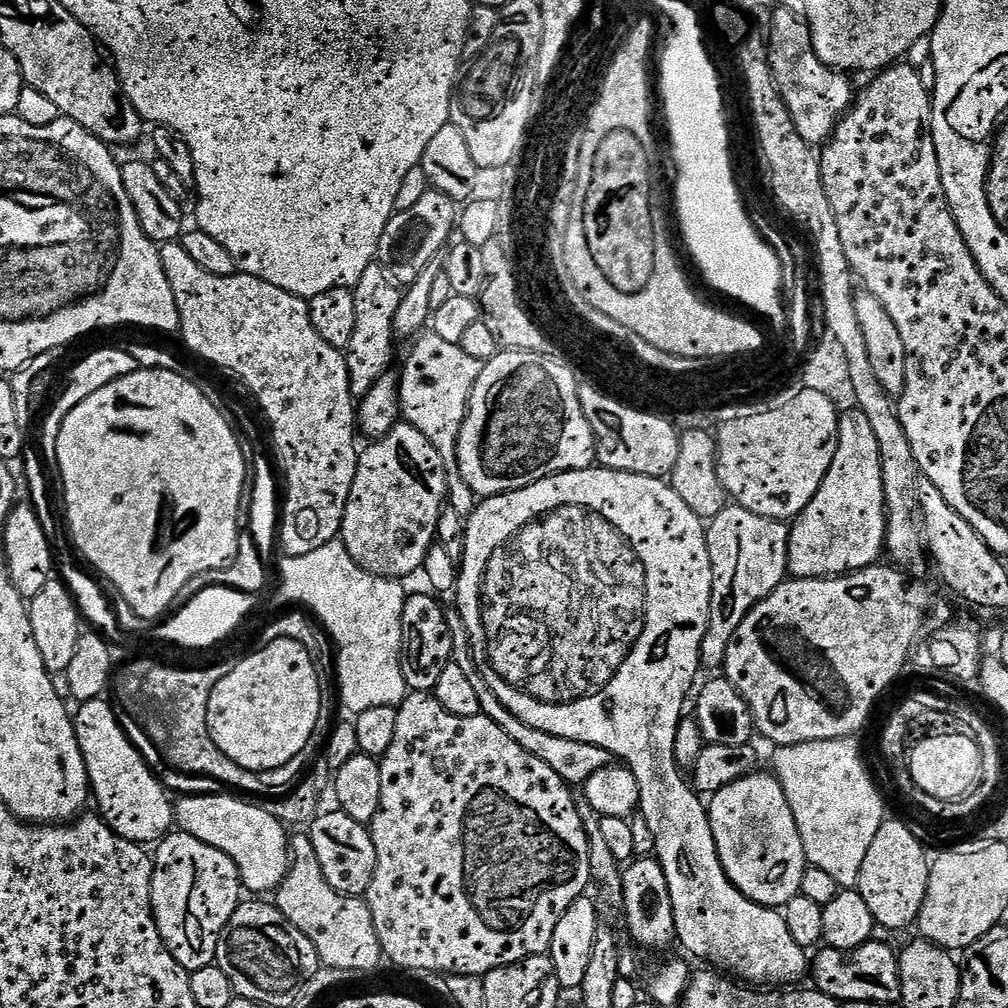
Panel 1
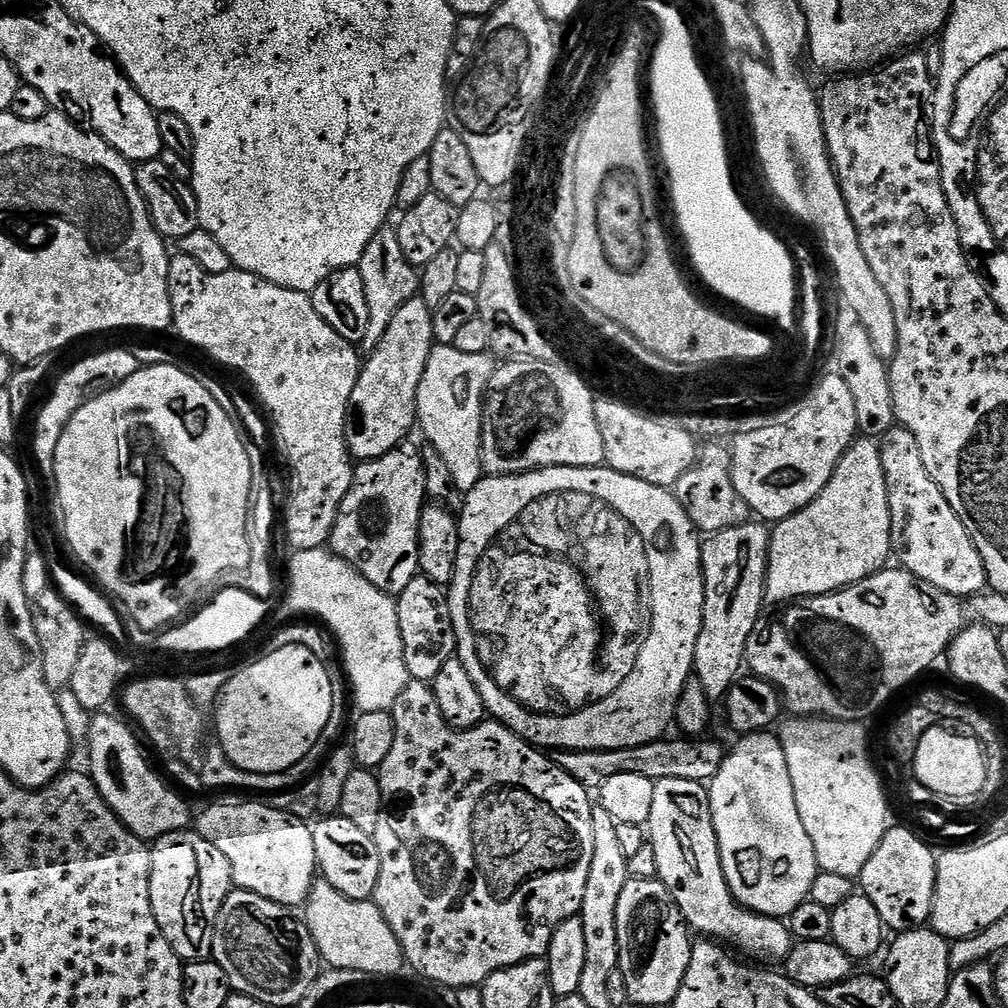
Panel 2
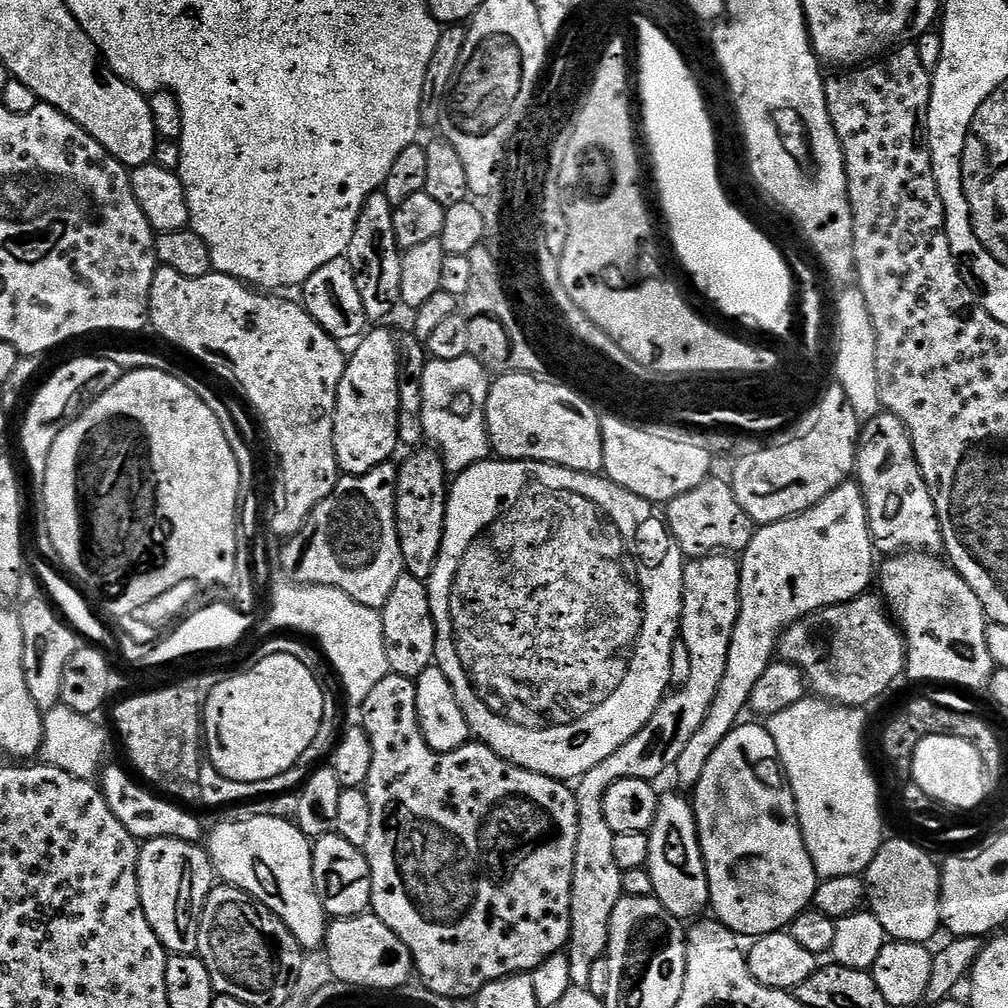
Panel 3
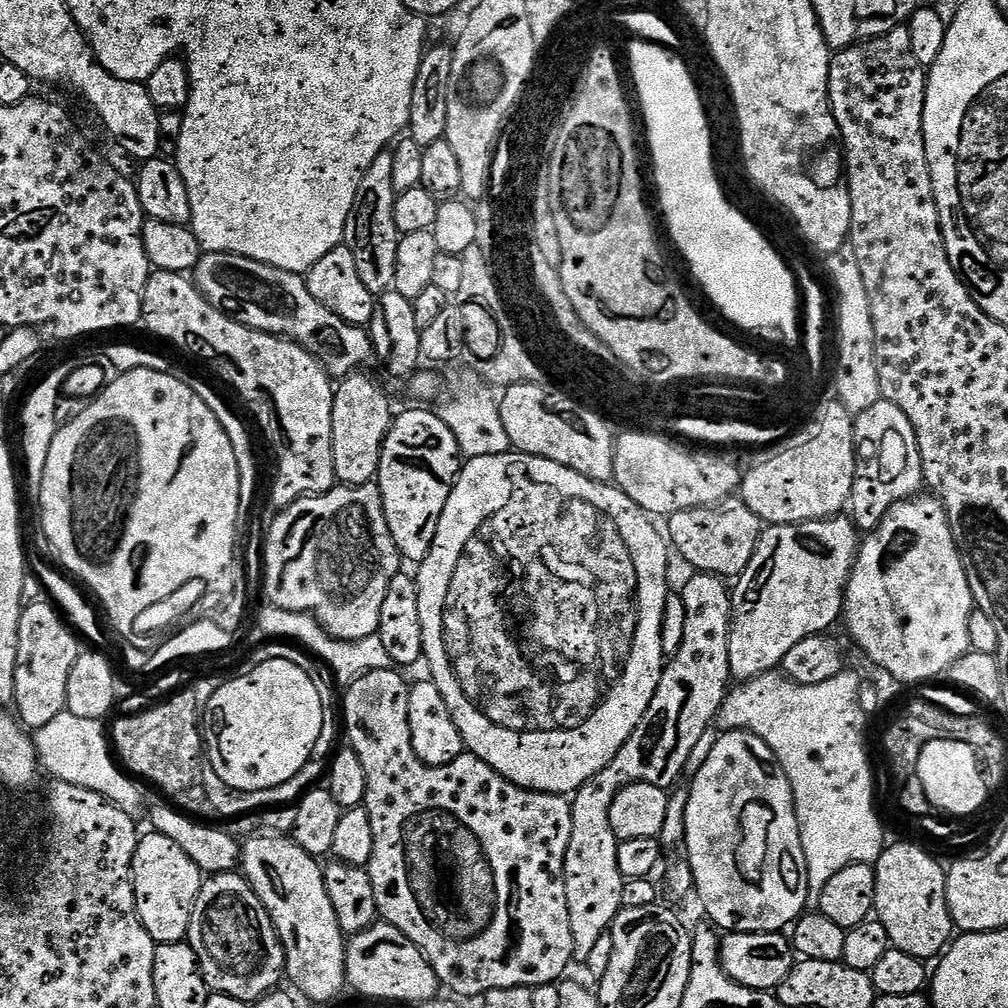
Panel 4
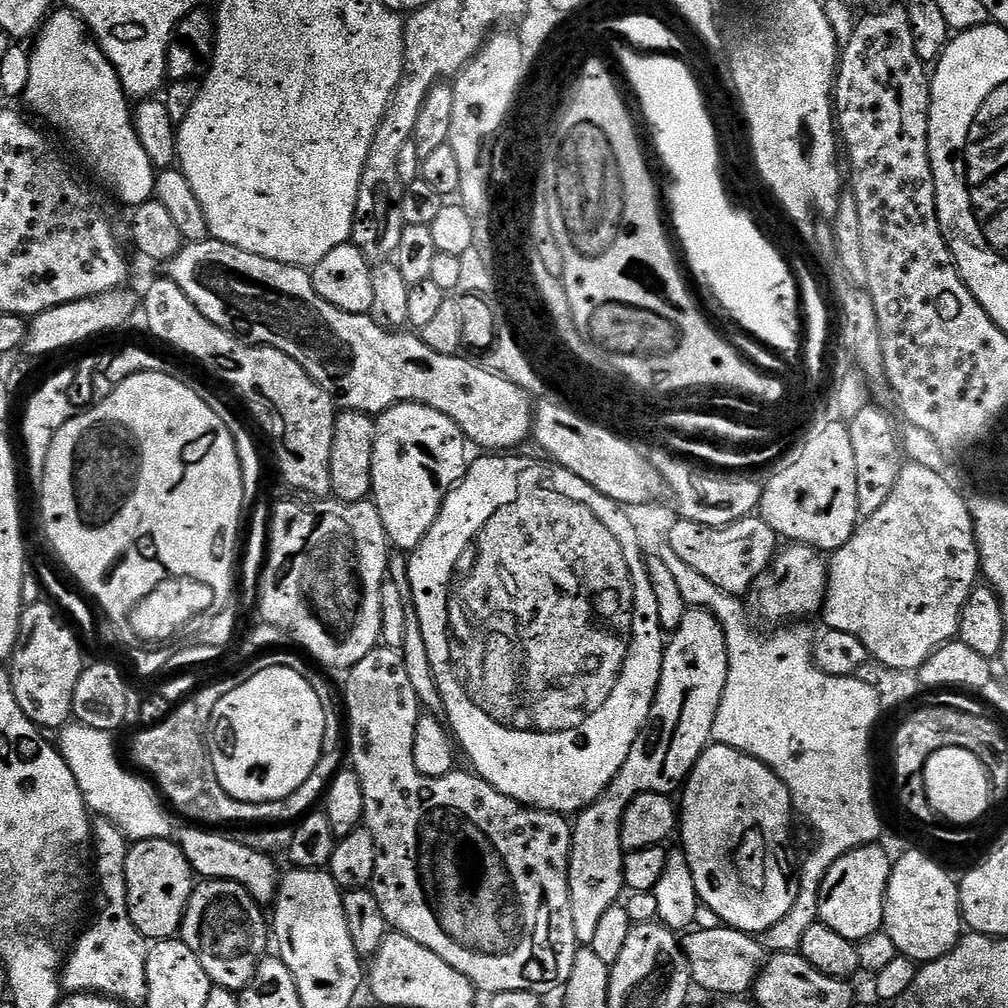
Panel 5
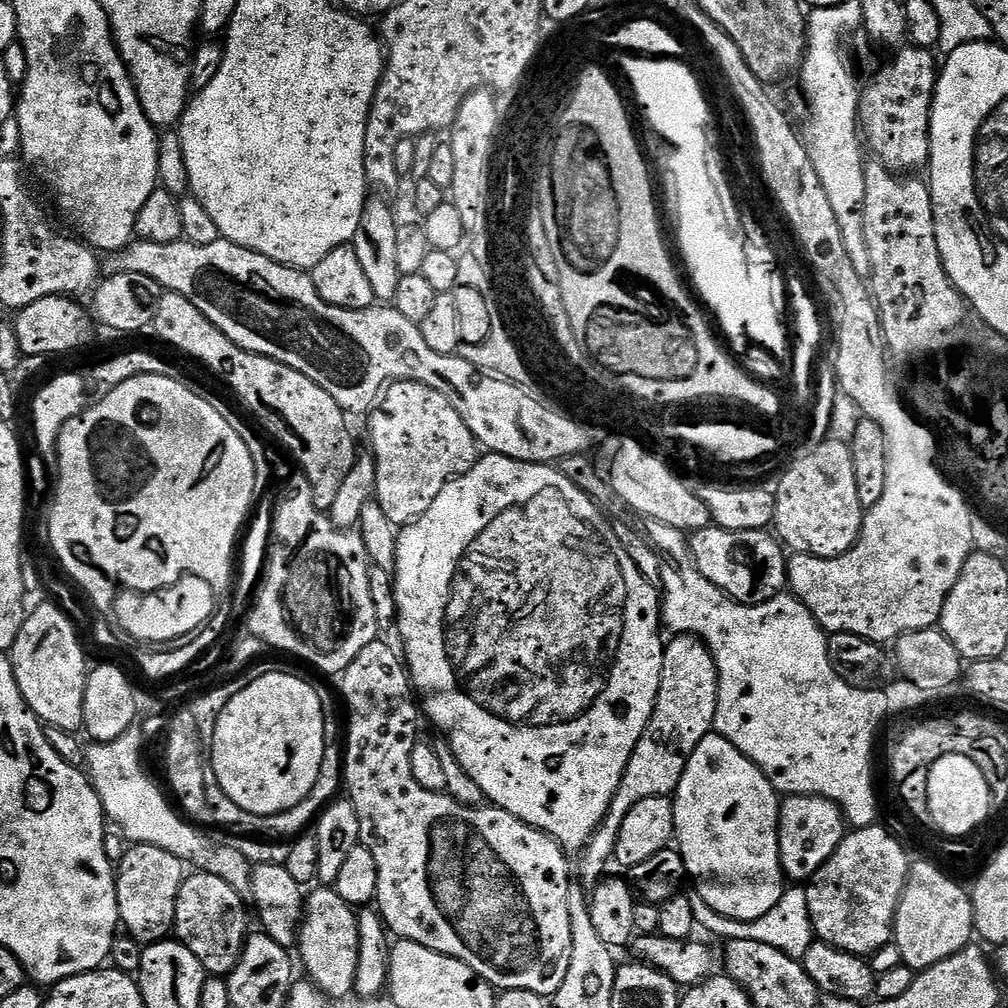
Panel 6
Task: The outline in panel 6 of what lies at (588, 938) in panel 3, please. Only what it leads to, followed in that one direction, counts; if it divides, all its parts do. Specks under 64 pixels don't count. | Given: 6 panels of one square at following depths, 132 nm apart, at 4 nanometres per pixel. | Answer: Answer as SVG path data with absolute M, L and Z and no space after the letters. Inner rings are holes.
M676 634L671 639L664 645L662 678L650 722L642 738L638 738L634 754L630 754L630 762L622 774L622 782L614 798L608 804L604 820L596 827L596 833L589 838L583 852L579 853L579 879L585 885L595 886L605 878L609 871L608 860L610 864L616 854L618 830L622 830L626 814L634 810L642 798L671 797L682 778L690 754L694 754L698 742L702 742L702 738L713 731L718 702L718 674L714 658L697 636Z

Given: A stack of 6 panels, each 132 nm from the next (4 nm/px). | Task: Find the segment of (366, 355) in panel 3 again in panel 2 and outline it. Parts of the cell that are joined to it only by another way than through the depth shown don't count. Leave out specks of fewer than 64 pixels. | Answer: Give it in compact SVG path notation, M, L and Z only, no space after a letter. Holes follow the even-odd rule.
M419 298L407 300L390 318L390 326L382 334L375 348L367 353L366 359L360 365L360 374L356 378L356 385L352 391L350 415L344 426L344 440L348 444L348 455L353 461L377 460L385 456L390 450L401 447L408 436L408 431L414 428L416 419L416 391L424 373L424 366L428 355L432 352L434 341L432 338L432 309Z

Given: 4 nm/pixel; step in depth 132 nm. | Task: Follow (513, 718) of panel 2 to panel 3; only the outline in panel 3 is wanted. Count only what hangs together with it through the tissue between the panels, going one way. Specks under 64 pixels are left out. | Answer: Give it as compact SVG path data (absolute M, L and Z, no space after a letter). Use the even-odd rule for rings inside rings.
M492 458L487 464L478 463L467 468L465 472L455 477L452 484L452 498L454 502L449 502L444 515L444 534L442 536L442 546L438 550L438 558L434 562L434 570L427 580L428 593L430 594L430 612L436 623L436 659L435 663L446 674L446 680L450 686L454 686L454 696L458 698L458 704L462 706L462 712L466 714L466 720L470 726L473 737L479 743L490 746L494 754L506 758L514 766L522 766L531 772L537 772L543 776L549 776L555 780L565 782L579 781L581 776L586 775L598 762L606 762L610 754L617 752L622 745L630 742L650 718L658 710L658 706L663 702L664 697L669 695L673 687L671 680L671 655L674 651L674 644L681 639L680 615L684 605L684 566L686 557L678 546L673 532L669 530L667 513L654 503L649 502L634 494L633 491L626 490L625 487L618 486L616 482L603 474L593 474L590 472L575 472L569 468L563 468L557 464L545 464L534 460L501 460ZM556 488L562 488L565 492L572 488L570 494L580 492L587 500L594 502L613 524L618 526L619 532L624 538L630 552L633 553L633 561L637 564L637 583L640 585L641 604L644 610L644 625L640 631L640 637L634 649L634 662L629 663L628 672L622 678L618 690L602 702L586 718L578 722L569 724L559 724L556 728L527 728L518 726L506 718L502 718L499 712L495 712L491 706L479 694L476 687L472 685L472 677L468 674L468 668L460 658L460 652L456 649L456 638L452 634L452 615L450 614L450 598L454 590L454 582L458 570L462 566L462 558L466 550L479 536L484 535L495 520L500 519L510 508L514 508L522 501L538 497L546 493L556 493Z

